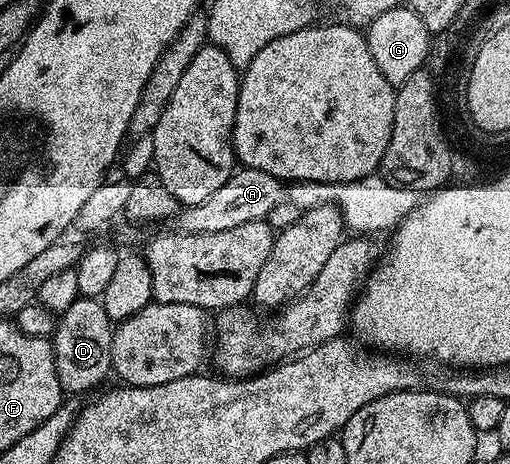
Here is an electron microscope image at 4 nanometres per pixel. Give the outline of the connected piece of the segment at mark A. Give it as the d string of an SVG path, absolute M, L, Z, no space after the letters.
M244 166L230 174L229 180L203 202L182 207L175 217L175 228L187 234L219 234L219 230L231 230L231 226L243 226L243 222L268 220L271 210L287 198L286 185L267 170L255 170Z

